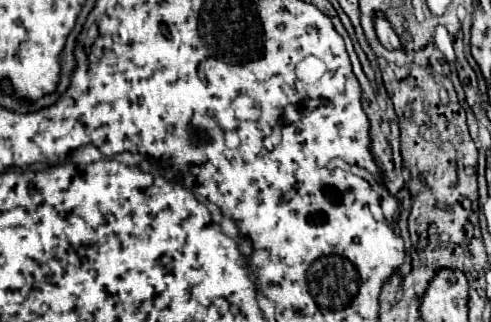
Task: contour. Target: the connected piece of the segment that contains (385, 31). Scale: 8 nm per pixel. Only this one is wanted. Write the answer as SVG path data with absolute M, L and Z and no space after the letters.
M376 17L374 25L376 25L376 35L378 35L380 43L382 43L386 49L390 49L390 51L402 49L402 43L400 43L398 35L394 33L394 29L390 27L390 23L388 23L384 17Z

